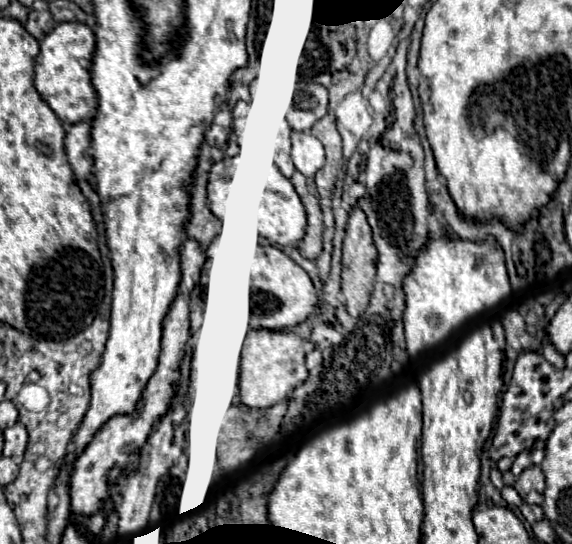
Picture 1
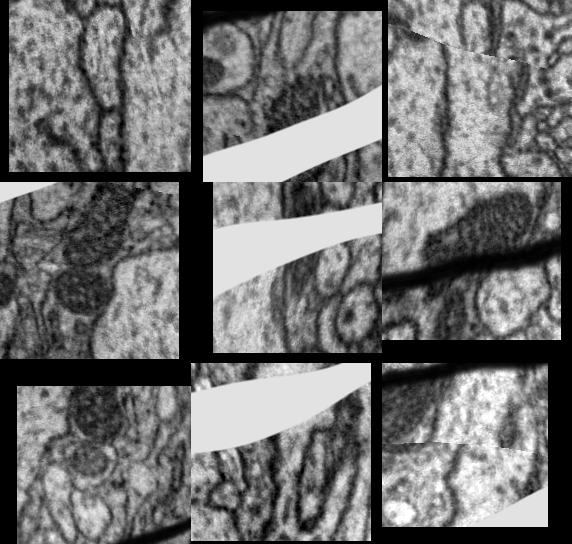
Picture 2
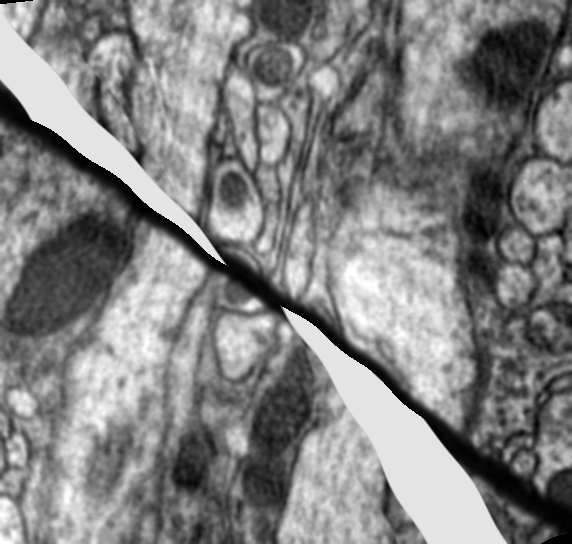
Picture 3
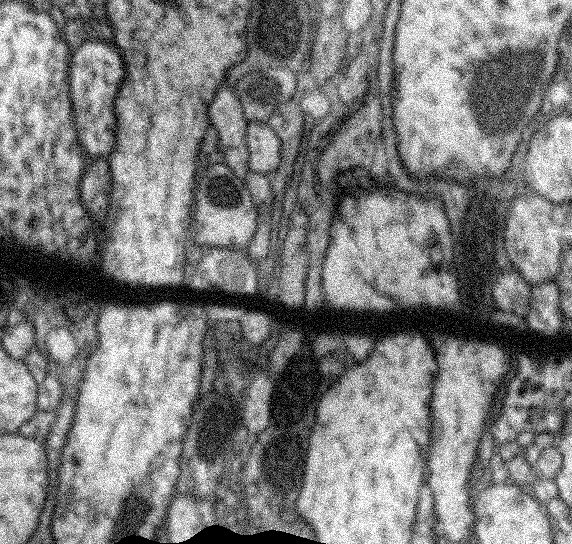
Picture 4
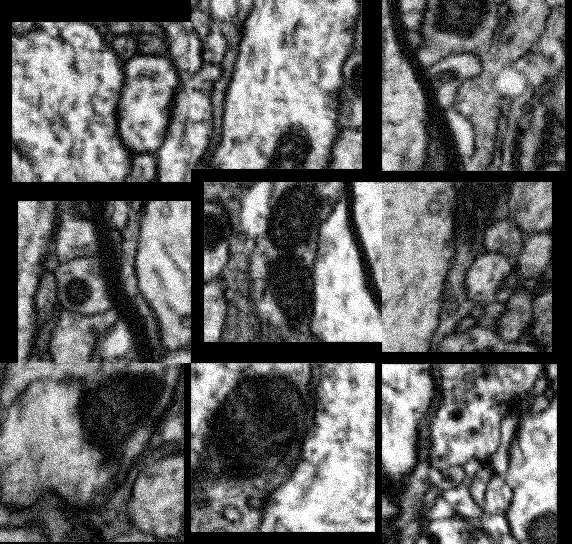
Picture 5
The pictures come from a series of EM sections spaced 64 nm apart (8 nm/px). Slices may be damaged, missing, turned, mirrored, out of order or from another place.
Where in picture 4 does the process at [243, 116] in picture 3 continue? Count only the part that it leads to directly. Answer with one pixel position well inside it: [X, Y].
[226, 109]

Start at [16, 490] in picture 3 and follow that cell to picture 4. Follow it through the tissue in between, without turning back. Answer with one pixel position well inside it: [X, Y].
[38, 427]

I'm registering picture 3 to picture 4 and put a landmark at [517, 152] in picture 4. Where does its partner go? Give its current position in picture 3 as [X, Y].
[525, 114]

